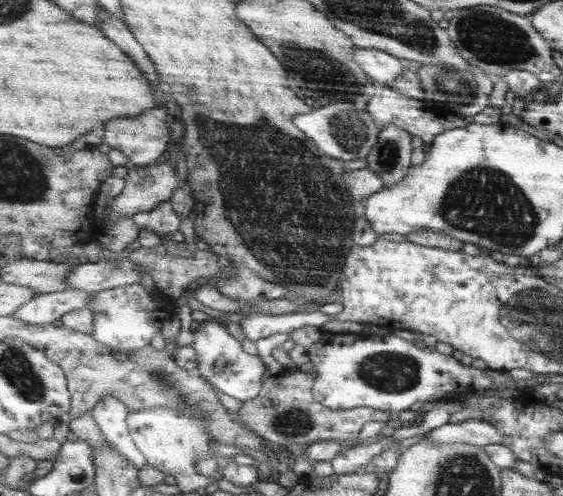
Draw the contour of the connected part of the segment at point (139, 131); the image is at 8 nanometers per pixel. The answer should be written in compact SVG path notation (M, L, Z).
M150 111L136 119L118 119L106 123L104 141L110 149L122 151L130 159L130 167L154 167L172 143L170 121L158 119Z

